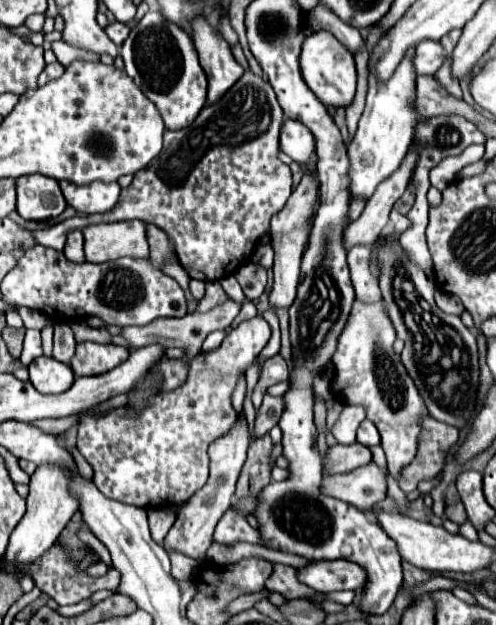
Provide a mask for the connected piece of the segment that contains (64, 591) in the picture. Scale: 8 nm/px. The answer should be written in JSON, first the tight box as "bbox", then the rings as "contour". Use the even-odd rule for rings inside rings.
{"bbox":[22,545,120,607],"contour":[[[54,545],[54,547],[50,549],[50,553],[44,553],[34,565],[30,565],[30,569],[22,569],[22,571],[24,571],[24,573],[30,573],[32,579],[34,579],[34,583],[36,583],[36,587],[40,587],[42,593],[50,595],[60,607],[62,607],[62,605],[80,603],[82,599],[88,599],[88,597],[90,597],[92,593],[96,593],[98,589],[108,589],[108,591],[116,593],[118,581],[120,581],[116,569],[110,569],[108,575],[104,575],[104,577],[100,577],[100,579],[92,579],[92,577],[88,577],[86,573],[80,573],[76,561],[72,561],[72,557],[68,557],[68,555],[60,549],[60,545]]]}

